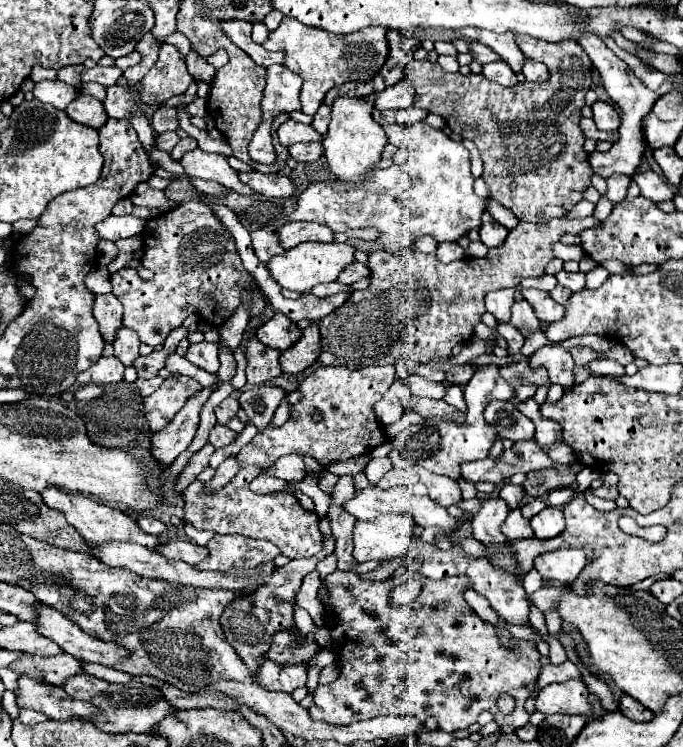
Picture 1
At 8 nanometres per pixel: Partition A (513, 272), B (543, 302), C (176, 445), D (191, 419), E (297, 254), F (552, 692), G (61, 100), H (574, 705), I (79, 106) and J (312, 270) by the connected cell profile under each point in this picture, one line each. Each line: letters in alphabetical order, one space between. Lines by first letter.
A
B
C D
E J
F H
G
I

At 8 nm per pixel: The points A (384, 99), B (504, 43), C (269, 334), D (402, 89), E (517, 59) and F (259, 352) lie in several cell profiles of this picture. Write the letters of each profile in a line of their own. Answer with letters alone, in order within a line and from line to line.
A D
B E
C
F

